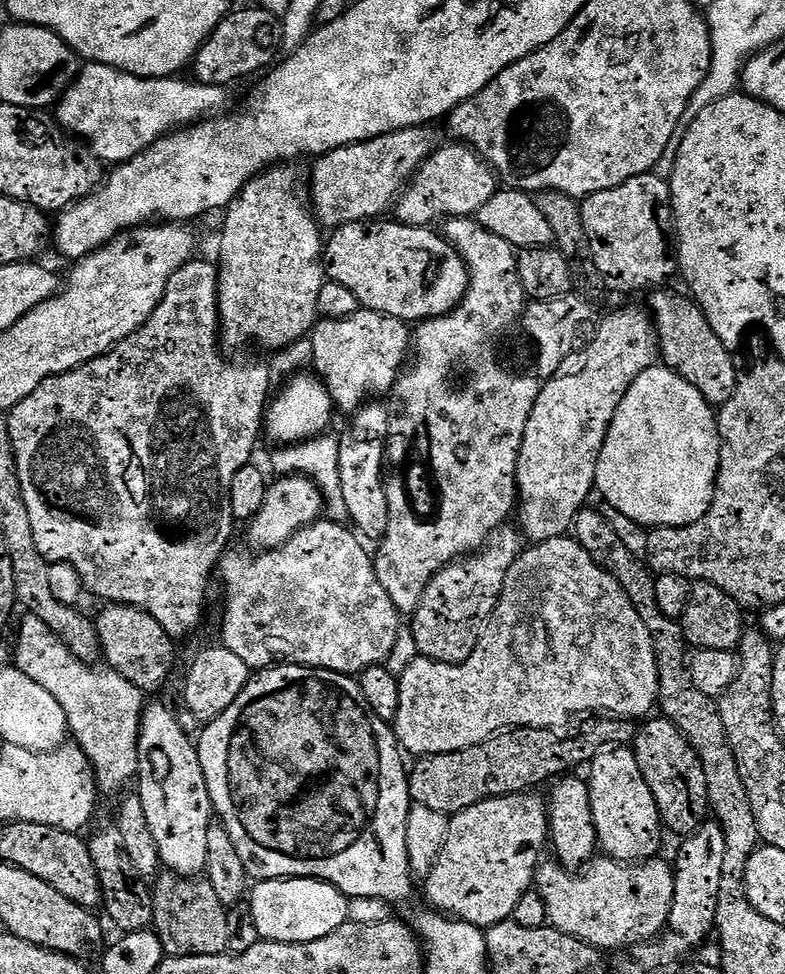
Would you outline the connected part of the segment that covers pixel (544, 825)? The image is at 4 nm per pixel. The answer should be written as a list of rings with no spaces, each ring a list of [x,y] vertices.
[[[536,794],[491,796],[466,810],[455,813],[447,821],[448,837],[444,849],[435,857],[436,865],[428,872],[424,892],[433,909],[457,920],[465,920],[482,929],[501,924],[511,917],[518,898],[533,887],[536,869],[541,863],[540,851],[550,840],[548,830],[548,806],[545,797]]]

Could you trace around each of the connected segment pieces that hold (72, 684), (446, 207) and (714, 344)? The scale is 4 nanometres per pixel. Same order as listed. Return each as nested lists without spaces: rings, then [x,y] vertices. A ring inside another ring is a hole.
[[[25,616],[16,632],[14,666],[26,678],[34,678],[66,710],[69,733],[92,763],[101,793],[116,792],[127,780],[135,781],[140,771],[140,721],[146,716],[145,693],[126,682],[122,674],[78,659],[42,618]]]
[[[459,142],[451,143],[445,148],[444,145],[437,147],[436,151],[421,164],[416,175],[408,181],[404,191],[400,193],[394,205],[395,219],[399,223],[408,224],[411,228],[423,228],[435,225],[435,220],[443,221],[453,216],[475,217],[476,212],[482,210],[482,206],[486,206],[486,202],[490,202],[492,195],[498,191],[496,173],[488,167],[488,162],[477,154],[475,148]]]
[[[656,290],[652,296],[650,316],[654,321],[654,336],[658,341],[658,356],[672,371],[686,382],[690,382],[713,406],[724,404],[736,389],[738,371],[732,361],[733,353],[720,341],[710,326],[700,305],[687,295]],[[660,340],[660,344],[659,344]]]

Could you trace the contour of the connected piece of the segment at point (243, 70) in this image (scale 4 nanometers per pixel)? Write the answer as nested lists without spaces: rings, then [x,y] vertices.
[[[264,8],[233,11],[196,51],[195,79],[201,84],[224,88],[235,80],[244,80],[247,76],[254,75],[255,72],[263,73],[277,59],[275,56],[280,48],[280,28],[282,29],[281,17],[277,13],[275,16],[274,13],[267,12]]]

